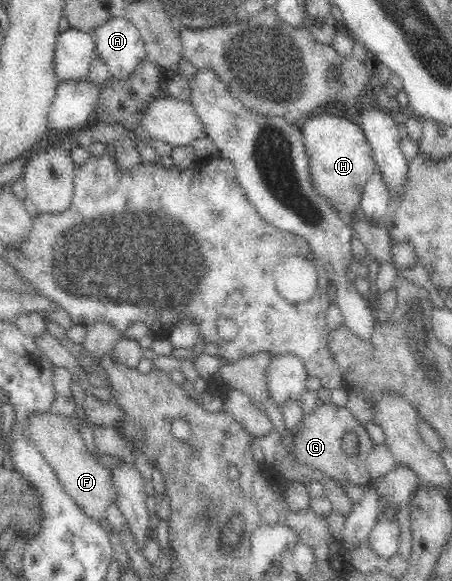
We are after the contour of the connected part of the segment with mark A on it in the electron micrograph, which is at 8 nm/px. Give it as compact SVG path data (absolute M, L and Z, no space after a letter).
M112 17L93 34L95 51L107 65L108 78L125 81L147 59L140 32L125 18Z

